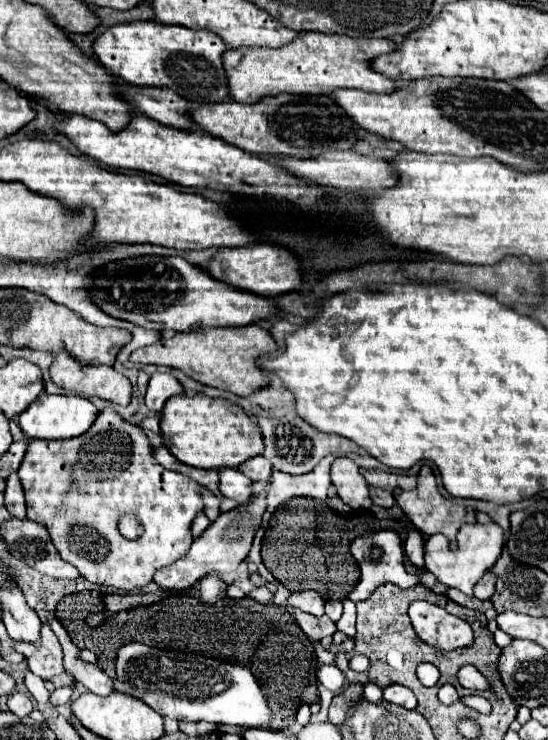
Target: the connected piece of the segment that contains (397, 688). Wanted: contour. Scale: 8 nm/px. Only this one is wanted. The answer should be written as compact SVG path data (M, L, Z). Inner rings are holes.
M392 684L392 686L384 688L384 700L394 702L394 704L398 704L402 708L408 708L408 710L414 710L416 704L418 704L418 700L412 694L412 690L402 686L402 684Z

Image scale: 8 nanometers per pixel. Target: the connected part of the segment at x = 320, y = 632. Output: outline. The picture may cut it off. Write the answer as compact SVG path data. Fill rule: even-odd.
M290 610L296 618L296 622L300 624L300 628L307 638L320 641L326 636L332 636L336 630L336 624L324 614L324 616L312 616L312 614L306 614L302 610Z

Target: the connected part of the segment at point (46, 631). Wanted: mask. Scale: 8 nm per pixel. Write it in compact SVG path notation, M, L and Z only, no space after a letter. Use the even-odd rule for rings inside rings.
M46 624L42 626L42 644L40 646L16 642L14 650L22 652L26 656L26 660L30 662L30 670L44 680L50 680L52 676L58 676L64 672L62 648L58 644L58 638L54 638L54 632Z

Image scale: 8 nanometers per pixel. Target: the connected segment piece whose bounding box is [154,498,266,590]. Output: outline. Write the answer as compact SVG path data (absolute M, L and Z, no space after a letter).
M252 498L248 504L236 506L234 510L220 514L218 520L212 522L208 526L208 530L194 540L190 550L178 562L156 572L154 582L166 590L186 590L186 588L192 588L200 578L204 578L208 574L234 572L250 552L252 540L260 528L264 512L266 512L266 500L264 498Z

